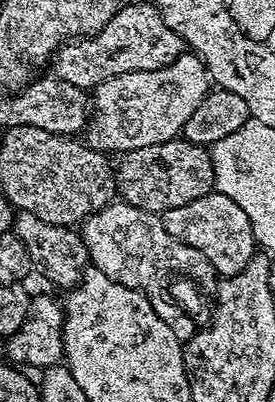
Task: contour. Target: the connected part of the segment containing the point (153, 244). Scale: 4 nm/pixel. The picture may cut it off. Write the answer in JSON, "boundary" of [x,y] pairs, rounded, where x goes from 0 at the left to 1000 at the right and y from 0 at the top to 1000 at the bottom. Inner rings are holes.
{"boundary":[[[404,502],[378,512],[298,550],[291,585],[327,634],[324,654],[353,674],[451,711],[527,726],[545,759],[585,779],[607,774],[611,759],[604,677],[691,682],[691,674],[720,677],[753,664],[745,642],[698,622],[698,612],[625,592],[625,582],[596,572],[578,530],[509,522],[476,507]]]}

